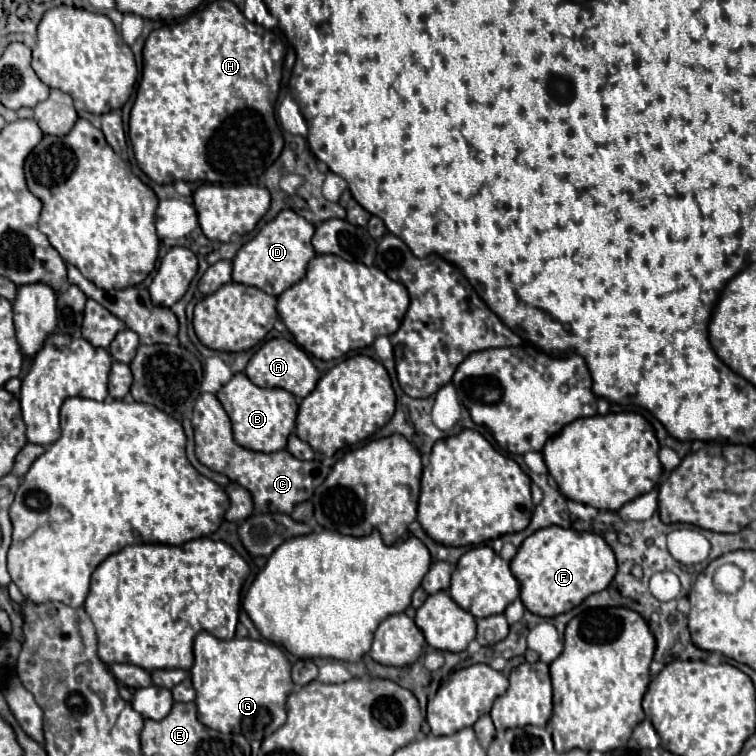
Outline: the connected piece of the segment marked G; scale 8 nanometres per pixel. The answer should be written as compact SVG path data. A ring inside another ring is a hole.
M202 630L194 640L194 666L190 678L196 690L198 720L206 728L226 734L242 734L248 740L262 740L286 722L286 698L292 692L290 662L270 642L252 638L220 640Z

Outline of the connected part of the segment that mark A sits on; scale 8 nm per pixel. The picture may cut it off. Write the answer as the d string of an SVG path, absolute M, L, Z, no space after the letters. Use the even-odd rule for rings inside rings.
M272 338L266 344L262 344L262 348L250 358L248 366L246 366L246 376L262 388L282 388L292 392L296 398L306 398L318 384L320 374L316 370L316 366L312 364L312 360L308 358L308 354L296 346L290 340L284 338Z

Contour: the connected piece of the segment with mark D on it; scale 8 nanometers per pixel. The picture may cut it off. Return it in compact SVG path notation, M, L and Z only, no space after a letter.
M282 210L272 222L268 222L248 244L244 244L232 260L232 282L254 286L266 294L280 296L286 288L298 284L306 276L308 262L316 256L310 240L314 226L298 216L294 210Z

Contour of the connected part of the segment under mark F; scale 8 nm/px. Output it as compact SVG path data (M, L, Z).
M548 526L536 530L522 542L510 562L510 570L520 582L520 598L526 610L552 618L578 606L590 594L606 590L616 576L616 558L600 534Z

